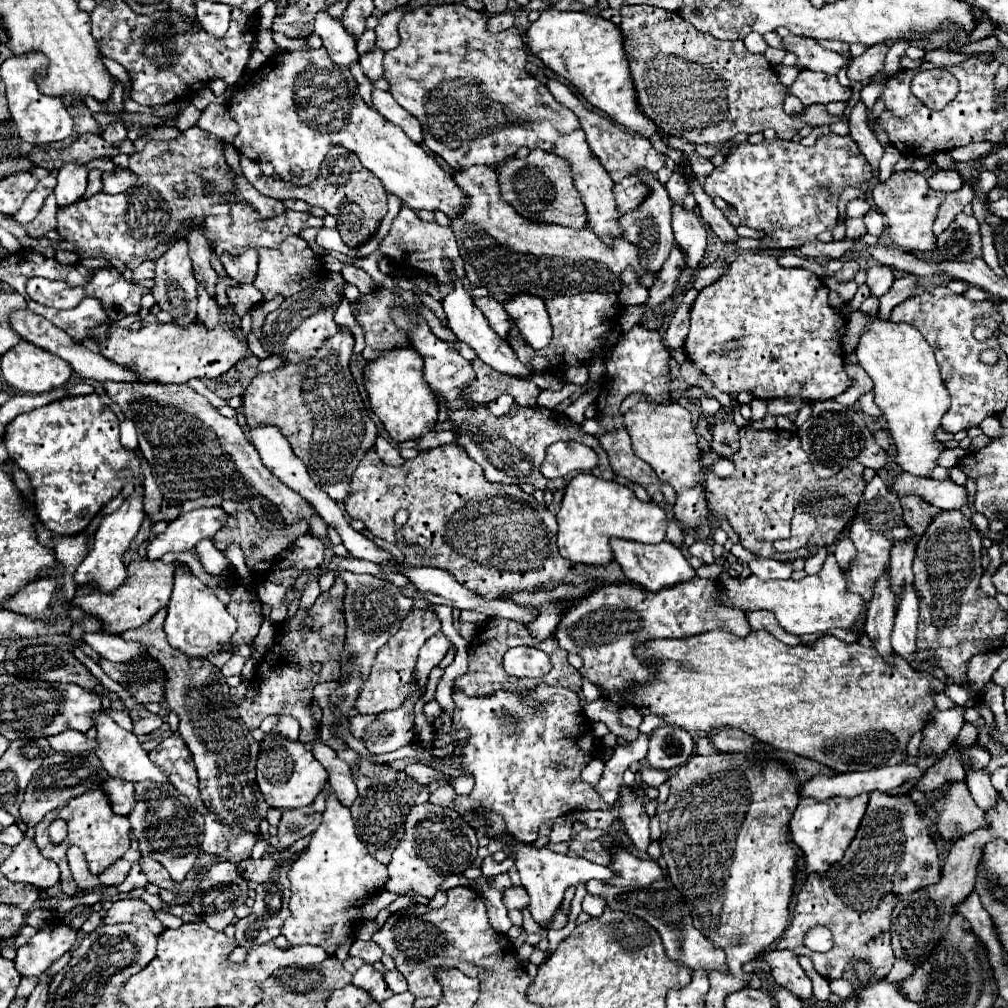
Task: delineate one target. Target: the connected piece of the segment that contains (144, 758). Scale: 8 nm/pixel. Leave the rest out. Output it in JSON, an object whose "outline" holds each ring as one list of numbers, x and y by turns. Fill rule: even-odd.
{"outline":[[95,712,93,720,95,720,95,728,97,728,95,754,99,756,103,768,109,772,109,776,123,778,123,780,129,780,129,782,143,782,143,780,167,782,167,776,163,774,163,770,149,760,147,752,141,748,137,736,133,732,127,732,121,726,117,726,105,712]]}

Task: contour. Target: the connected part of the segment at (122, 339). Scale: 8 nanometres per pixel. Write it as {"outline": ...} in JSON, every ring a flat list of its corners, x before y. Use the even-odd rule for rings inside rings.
{"outline":[[105,322,95,326,91,338,99,342,99,354,107,360,133,368,143,380,155,380,163,384,183,384,191,378,219,378,249,352,241,330,233,330,229,324,207,330,199,322,193,322,193,326,187,328,171,322,147,324,141,330,131,330]]}

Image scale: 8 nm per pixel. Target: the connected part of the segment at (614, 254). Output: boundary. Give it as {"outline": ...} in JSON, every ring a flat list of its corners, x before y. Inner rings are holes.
{"outline":[[471,166,469,170,465,172,457,172,455,174,455,182,461,186,461,190,465,190,469,194,469,206,463,210,463,214,453,222,453,232,455,232,455,238,457,238,457,244,459,244,459,252,461,252,461,258,465,260,463,262,463,268,465,268,465,276,471,280,473,286,485,286,489,292,493,292,495,296,513,296,513,294,523,294,523,292,529,292,529,294,537,294,541,298,551,298,553,294,579,294,579,292,585,292,585,290,621,290,621,282,619,282,619,274,627,268,627,266,633,266,635,270,641,270,639,262,637,262,637,248,633,244,629,244,627,240,617,240,613,244,613,248,607,248,599,238,597,234,593,234,593,230,589,228,583,228,583,230,573,230,573,228,565,228,565,226,553,226,553,224,533,224,525,218,521,218,513,206,509,206,507,202,503,202,499,198,499,182,497,182,497,172,493,168,487,168,487,166]]}

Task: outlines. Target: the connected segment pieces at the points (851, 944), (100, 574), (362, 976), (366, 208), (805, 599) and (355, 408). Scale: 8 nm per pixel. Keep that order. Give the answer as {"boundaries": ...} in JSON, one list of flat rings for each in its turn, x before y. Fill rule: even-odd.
{"boundaries":[[[873,792,857,836,843,860,833,864,823,876,807,876,797,894,791,924,777,940,777,948,809,956,815,970,827,980,845,978,857,988,859,980,853,968,857,962,867,962,873,968,873,980,881,980,889,974,895,960,889,932,893,908,909,894,937,884,939,876,939,854,915,802,909,796],[813,926,827,926,831,930,835,944,829,952,819,954,805,948,803,936]],[[131,494,123,500,121,508,109,516,103,516,97,532,95,532,95,546,93,550,87,554,87,558,77,566,73,580,83,586,83,584,97,584,97,588,101,592,113,592,117,586,121,586,127,578,127,570,125,564,121,562,123,552,129,548,129,542,137,536,141,522,145,520,145,510,143,510,143,496,141,494]],[[365,964,361,966,361,970,357,970,357,974,353,974,353,984,367,990,369,996,375,1000,375,1002,383,1002,387,998,393,996,393,992,389,990,389,986,385,986,385,980,383,980,383,974,377,972,371,964]],[[333,146,329,150,329,154,325,156,323,166,319,170,319,176,309,186,295,186,291,182,285,182,285,180,279,180,273,176,263,176,259,164,243,155,240,157,240,166,243,168,245,178,249,178,249,182,253,182,253,186,267,196,273,196,279,200,299,198,299,200,305,200,309,206,325,208,329,214,333,214,337,218,337,224,339,224,337,230,339,230,343,242,351,248,361,246,369,238,373,238,373,234,377,232,377,226,381,224,381,218,387,212,387,196,385,196,383,184,377,180,375,174,369,174,369,170,365,170,361,166,359,158,353,152,349,152,341,146]],[[829,552,825,566,811,576,805,576,801,580,759,580,757,576,749,576,745,580,733,578,729,572,723,572,717,582,719,602,725,606,739,608,743,612,753,610,769,610,775,614,777,622,789,632,789,634,813,634,813,632,825,632,829,628,843,628,853,634,861,634,861,630,853,630,853,622,857,620,857,614,861,614,861,596,851,594,847,590,847,578,841,572,839,564,833,552]],[[339,330,333,338,325,340,325,346,303,364,285,364,269,374,259,374,251,380,247,386,247,392,243,396,243,414,247,426,275,426,281,430,281,434,289,440,293,452,297,458,301,458,309,470,309,476,317,486,339,486,339,492,327,492,335,502,345,502,351,494,349,482,359,466,361,458,375,448,377,438,377,426,369,418,365,404,359,396,357,384,353,382,351,370,349,370,349,358,353,354,353,336]]]}

